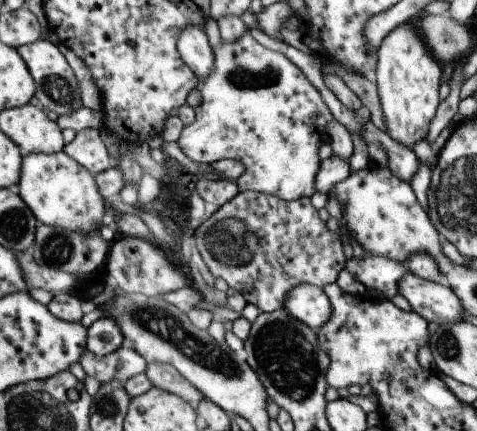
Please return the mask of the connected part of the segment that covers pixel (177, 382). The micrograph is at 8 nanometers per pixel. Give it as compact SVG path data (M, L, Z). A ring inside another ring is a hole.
M151 363L147 366L146 374L155 387L180 395L196 409L205 399L205 395L182 373L179 373L174 365Z

